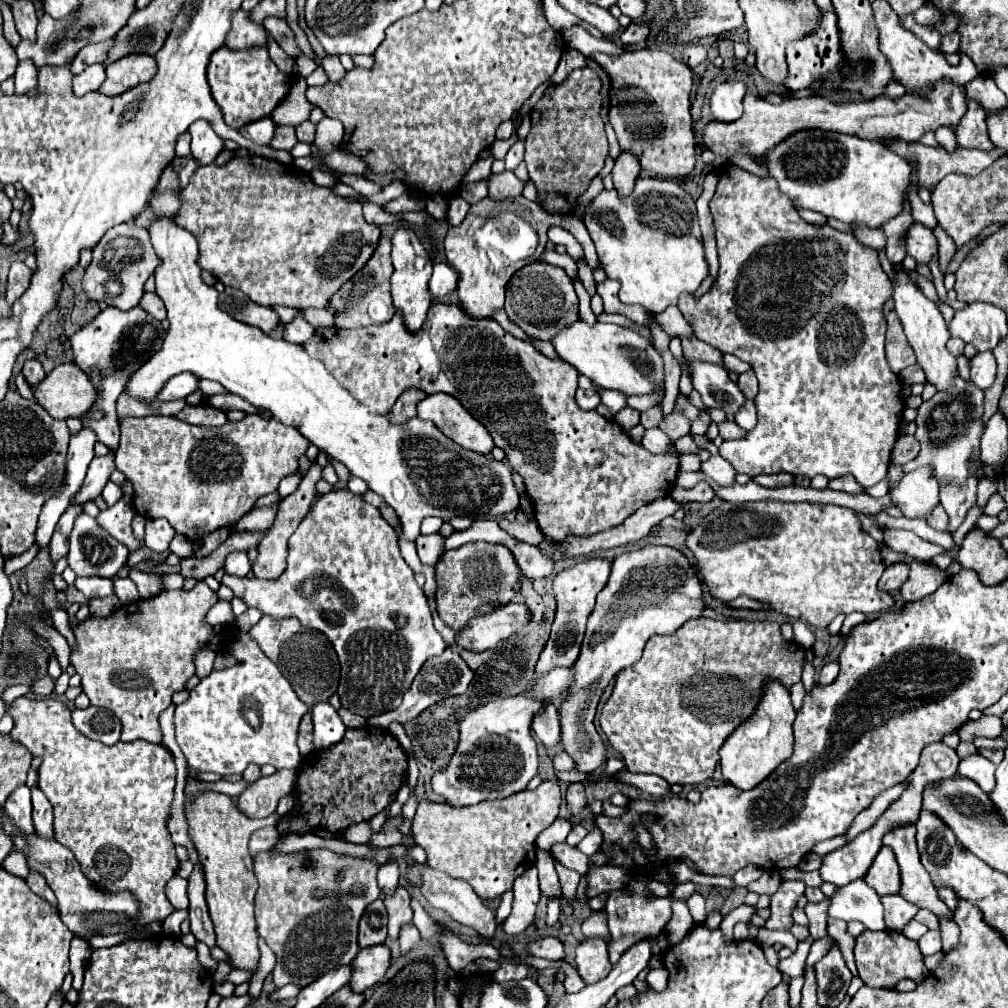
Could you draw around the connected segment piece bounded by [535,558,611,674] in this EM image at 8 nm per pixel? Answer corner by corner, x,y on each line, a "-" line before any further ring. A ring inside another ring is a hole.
591,558
591,560
575,564
573,568
567,568
567,570
559,572
555,576
553,590
555,590
555,598
557,598
557,614
555,614
555,620
553,620
551,636
549,636
549,640
547,640
539,660
537,660
537,666
535,666
537,674
545,674
545,672
553,670
555,666
565,666
567,668
567,666
575,664
575,660
579,656
581,642
583,642
587,616
591,614
591,610
595,606
595,596
607,584
609,568
611,568
609,560

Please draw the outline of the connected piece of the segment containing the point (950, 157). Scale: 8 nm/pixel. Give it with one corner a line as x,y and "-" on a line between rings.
893,140
887,146
895,150
899,156
919,162
919,186
927,186
927,188
933,188
941,178
945,178
951,172
977,176
993,160
1007,156
1005,150
1001,150
999,146
995,146
991,152
965,150
961,146
955,152
947,152
945,148
931,148
921,142
909,144
899,140

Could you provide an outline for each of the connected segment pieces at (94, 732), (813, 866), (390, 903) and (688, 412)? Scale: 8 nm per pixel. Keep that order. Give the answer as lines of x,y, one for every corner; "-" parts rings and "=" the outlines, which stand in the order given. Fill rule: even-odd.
75,708
73,710
73,726
83,732
91,740
99,740
103,744
115,744
121,734
121,722
111,710
101,708
=
807,854
807,856
799,862
797,868
799,868
799,870
819,870
819,868
821,868
821,856
817,856
817,854
=
397,886
393,896
383,898
383,904
385,904
387,914
389,914
389,936
391,938
397,938
401,924
411,922
411,918
413,918
409,900
411,900
409,892
403,886
=
679,394
675,403
675,407
673,413
682,413
684,414
690,421
694,421
699,413
699,409
693,406
688,398

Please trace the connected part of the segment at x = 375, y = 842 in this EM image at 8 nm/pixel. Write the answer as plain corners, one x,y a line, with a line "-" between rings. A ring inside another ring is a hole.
397,830
397,832
389,832
389,834
373,834
371,840
369,840
369,846
373,848
387,848
387,846
395,846
395,844
401,844
403,842
403,834

